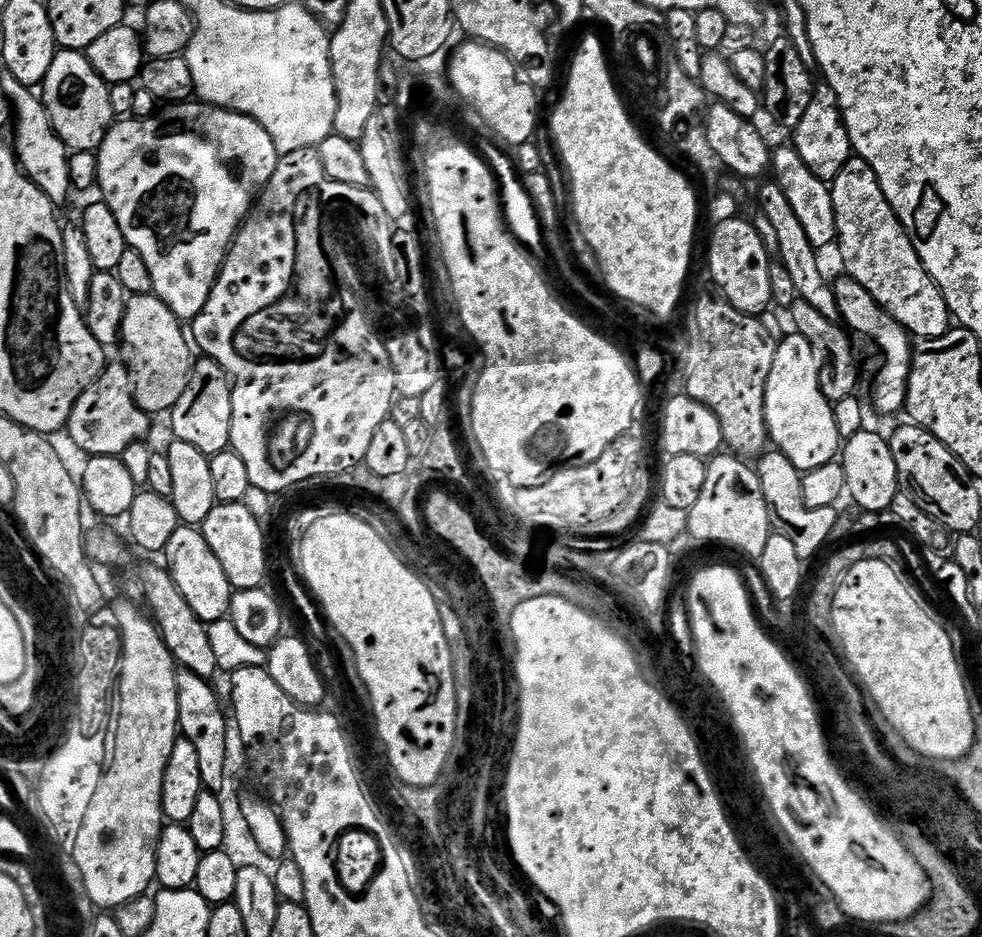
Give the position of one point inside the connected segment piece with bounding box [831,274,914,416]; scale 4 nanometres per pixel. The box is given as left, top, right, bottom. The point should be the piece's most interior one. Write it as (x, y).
(858, 308)

